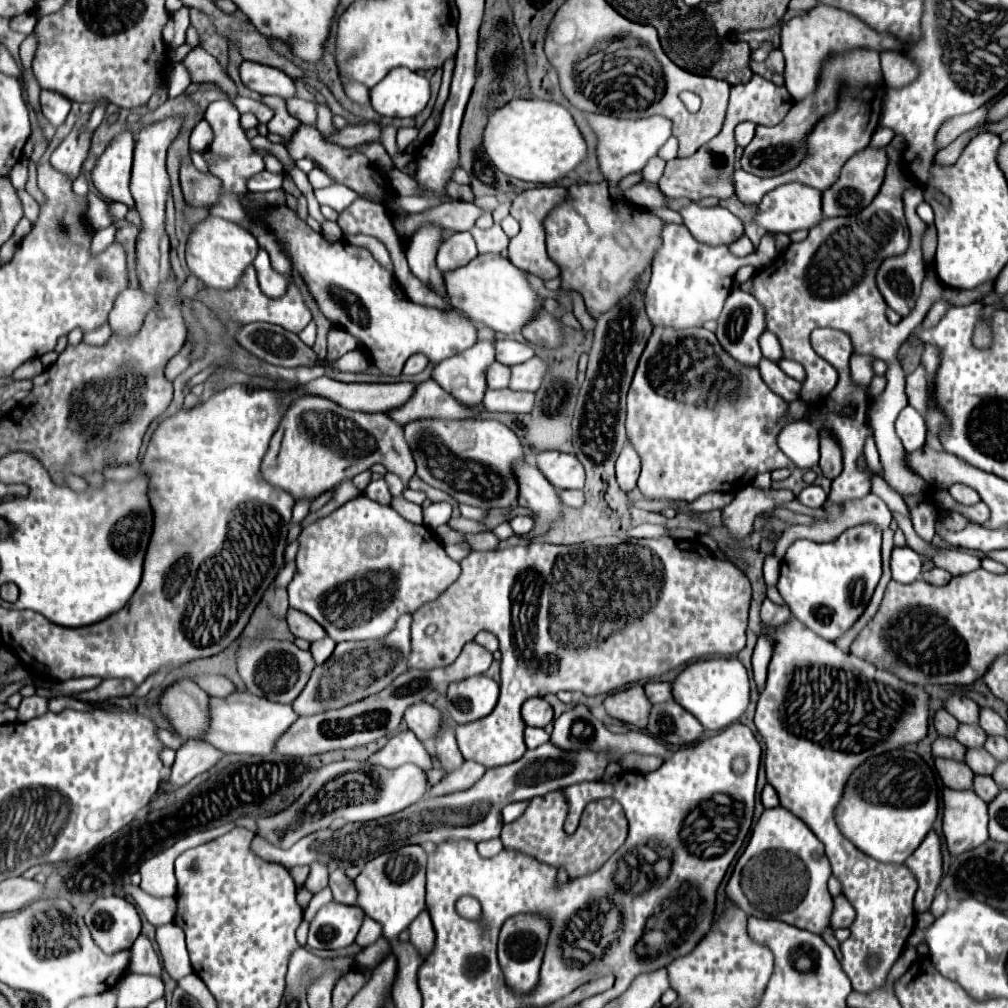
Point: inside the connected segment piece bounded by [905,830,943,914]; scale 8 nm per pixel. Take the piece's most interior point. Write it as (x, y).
(926, 864)

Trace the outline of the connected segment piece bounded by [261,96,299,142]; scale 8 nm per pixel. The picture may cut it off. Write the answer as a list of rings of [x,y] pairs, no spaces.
[[[261,96],[261,102],[265,102],[267,106],[275,108],[275,116],[273,116],[273,120],[267,124],[269,132],[279,134],[279,136],[283,136],[283,140],[289,142],[291,136],[293,136],[293,132],[297,130],[299,122],[285,110],[285,100],[281,100],[279,96],[277,96],[277,98],[275,98],[275,96]]]

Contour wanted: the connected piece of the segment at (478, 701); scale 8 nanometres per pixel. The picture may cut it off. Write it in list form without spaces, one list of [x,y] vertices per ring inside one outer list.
[[[471,676],[449,684],[447,712],[457,724],[475,722],[491,714],[499,698],[499,684],[487,676]]]

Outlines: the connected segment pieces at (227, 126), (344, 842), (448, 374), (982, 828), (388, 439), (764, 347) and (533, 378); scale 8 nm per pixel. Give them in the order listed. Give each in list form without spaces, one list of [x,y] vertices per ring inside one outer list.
[[[217,100],[213,104],[209,104],[207,112],[205,112],[205,120],[211,124],[213,128],[213,142],[209,146],[211,152],[217,152],[217,156],[221,156],[221,160],[213,160],[213,164],[209,164],[209,172],[215,174],[219,180],[223,180],[223,196],[221,202],[211,210],[213,216],[221,216],[225,220],[231,222],[243,222],[243,210],[237,202],[237,196],[247,192],[247,180],[259,172],[265,170],[263,158],[257,156],[255,148],[251,146],[249,138],[245,136],[245,130],[239,124],[239,112],[237,108],[229,102],[229,100]]]
[[[547,742],[535,750],[527,750],[519,760],[511,764],[489,768],[483,774],[483,778],[477,780],[467,790],[437,796],[437,798],[423,798],[419,804],[413,804],[381,820],[371,820],[361,824],[349,822],[339,830],[323,828],[321,832],[313,832],[301,838],[289,850],[273,848],[267,840],[261,840],[261,836],[255,836],[251,850],[269,862],[277,862],[287,868],[293,868],[293,866],[313,864],[317,860],[321,860],[327,866],[363,866],[365,862],[373,860],[375,856],[387,850],[397,850],[401,846],[423,844],[423,842],[441,844],[441,840],[473,840],[477,844],[483,840],[499,838],[503,828],[501,810],[505,804],[511,804],[517,800],[531,800],[535,796],[543,796],[551,790],[567,788],[571,784],[601,780],[607,764],[609,764],[609,758],[605,754],[591,752],[591,750],[565,752],[553,746],[551,742]]]
[[[477,342],[473,348],[443,360],[433,370],[433,380],[461,404],[481,404],[487,390],[485,368],[495,362],[493,342]]]
[[[943,788],[943,836],[951,856],[989,840],[987,804],[973,790]]]
[[[303,396],[289,406],[281,426],[272,436],[261,462],[261,474],[275,488],[289,492],[297,502],[315,500],[343,480],[369,470],[373,464],[383,464],[389,472],[397,474],[407,488],[415,474],[415,460],[403,438],[401,424],[393,422],[387,414],[351,412],[331,400]]]
[[[765,332],[765,334],[761,336],[761,352],[763,352],[763,356],[765,356],[767,360],[771,360],[771,362],[775,362],[775,364],[783,358],[783,356],[781,356],[781,344],[779,344],[777,338],[771,336],[771,332]]]
[[[531,358],[523,364],[517,364],[511,368],[511,380],[509,388],[511,390],[521,390],[521,392],[535,392],[541,386],[541,380],[547,372],[547,366],[543,360]]]

